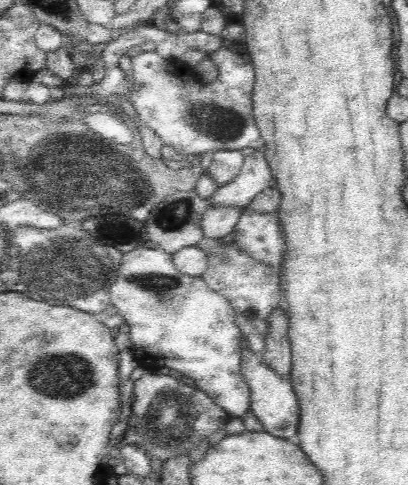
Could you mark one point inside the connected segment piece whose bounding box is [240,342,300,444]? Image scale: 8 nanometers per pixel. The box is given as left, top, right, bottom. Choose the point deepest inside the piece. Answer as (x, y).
(273, 401)

